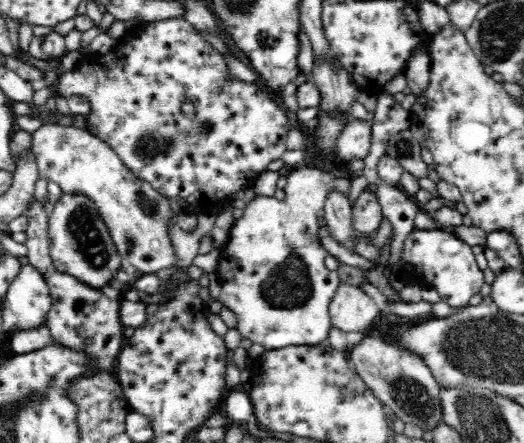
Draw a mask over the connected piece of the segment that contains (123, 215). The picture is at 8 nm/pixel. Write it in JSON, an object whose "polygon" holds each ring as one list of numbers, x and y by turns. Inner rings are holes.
{"polygon":[[42,123,31,134,39,178,55,181,62,192,82,193,94,200,112,235,123,268,135,268,142,274,156,274,158,270,178,263,167,231,168,223,174,221,175,216,168,198,130,172,108,144,89,131,60,123]]}

